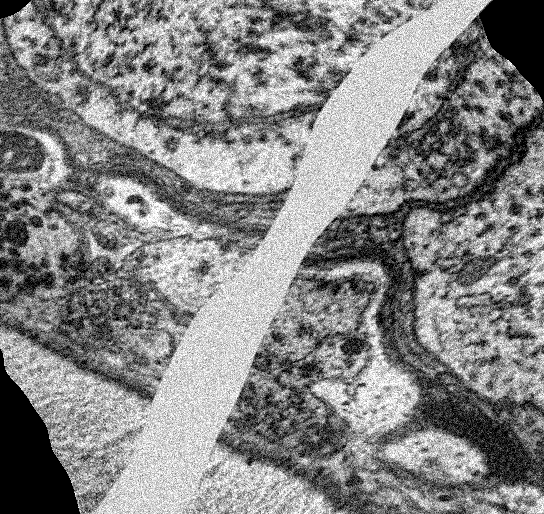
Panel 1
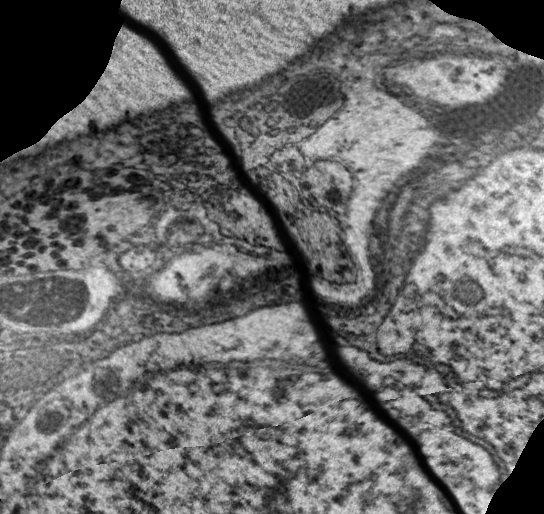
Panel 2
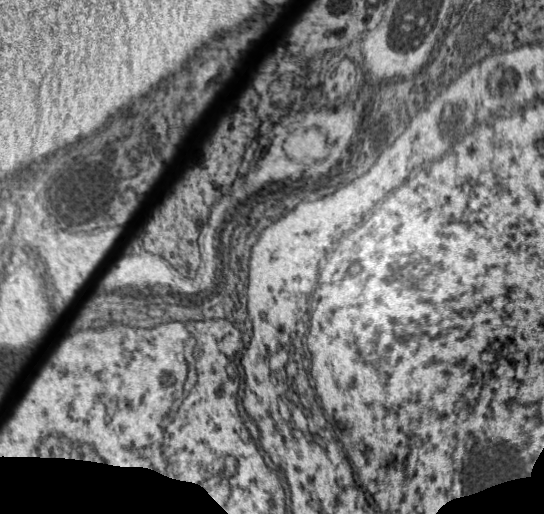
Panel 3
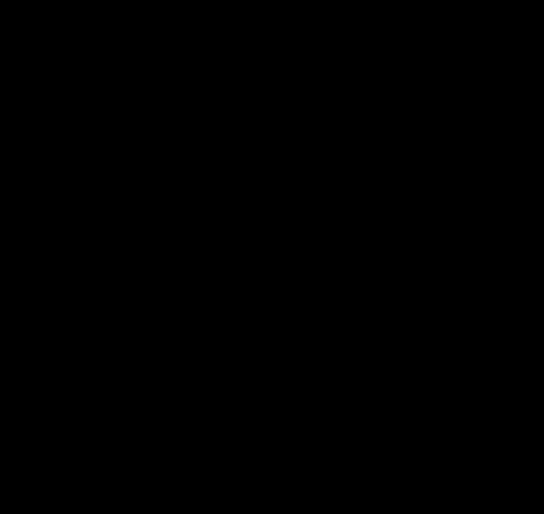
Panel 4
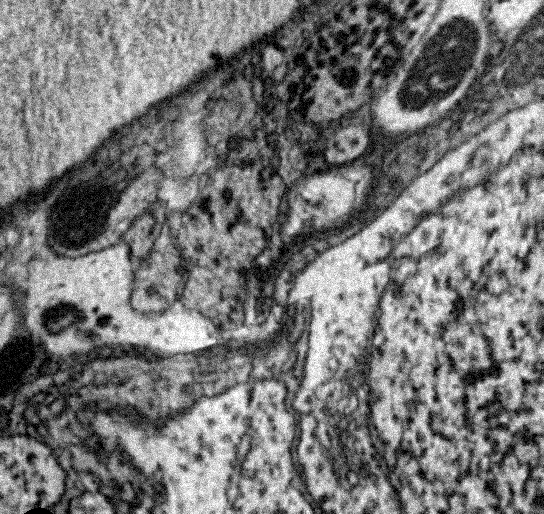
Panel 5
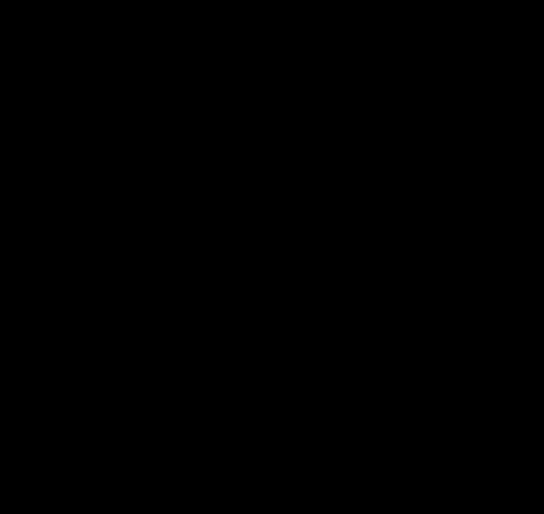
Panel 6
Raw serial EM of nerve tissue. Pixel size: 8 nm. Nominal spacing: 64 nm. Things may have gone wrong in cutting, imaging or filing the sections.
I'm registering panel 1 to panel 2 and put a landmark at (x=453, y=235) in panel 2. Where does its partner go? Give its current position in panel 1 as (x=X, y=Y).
(x=447, y=314)

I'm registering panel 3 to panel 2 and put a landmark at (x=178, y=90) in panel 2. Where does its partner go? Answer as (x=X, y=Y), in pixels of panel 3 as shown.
(x=197, y=28)

